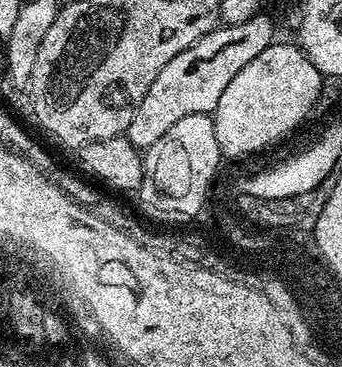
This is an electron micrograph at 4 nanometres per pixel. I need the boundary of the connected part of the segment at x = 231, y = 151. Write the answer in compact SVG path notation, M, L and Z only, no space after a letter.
M273 41L258 57L243 66L230 81L218 100L212 115L214 133L218 137L221 156L234 161L241 151L252 150L292 127L307 111L308 104L321 102L318 68L295 42Z

